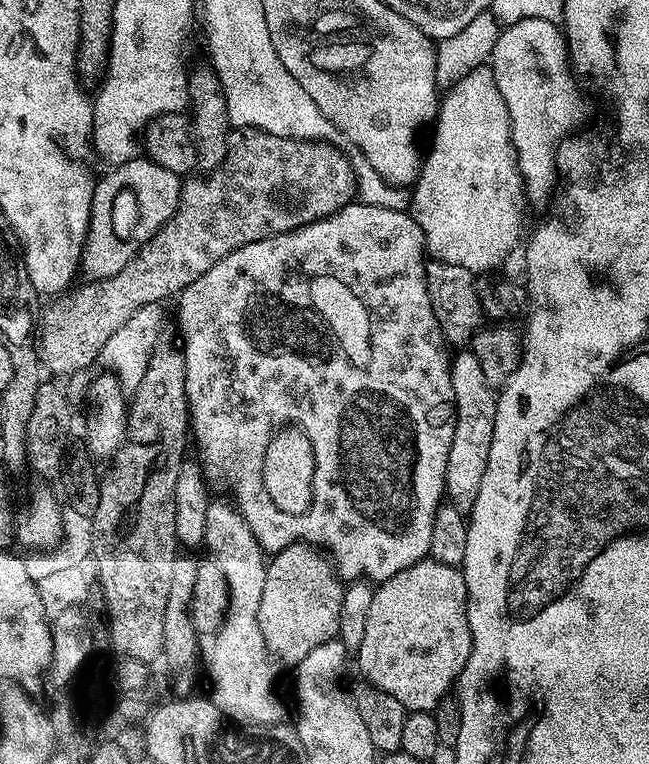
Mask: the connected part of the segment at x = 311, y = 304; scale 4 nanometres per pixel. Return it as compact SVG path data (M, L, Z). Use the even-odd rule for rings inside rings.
M353 202L339 208L332 216L315 220L292 232L285 232L282 236L271 236L234 249L218 262L214 262L210 270L194 278L194 282L187 284L178 294L180 309L176 312L176 320L180 323L180 336L184 339L182 351L186 362L186 398L190 424L194 429L194 448L196 444L197 450L200 451L199 463L209 481L215 482L228 475L228 480L232 483L231 495L234 497L234 503L242 518L246 518L254 538L258 538L265 553L275 554L286 546L301 542L315 544L327 553L336 569L336 575L345 582L359 581L361 578L369 582L383 582L428 556L436 511L440 509L446 496L446 458L450 458L450 442L454 442L456 399L450 378L450 348L434 318L426 286L425 263L424 235L411 211L399 212L373 204ZM298 418L316 446L318 500L310 518L296 520L294 514L298 512L288 512L280 508L268 492L266 474L262 474L262 448L274 424L282 420L298 422Z

